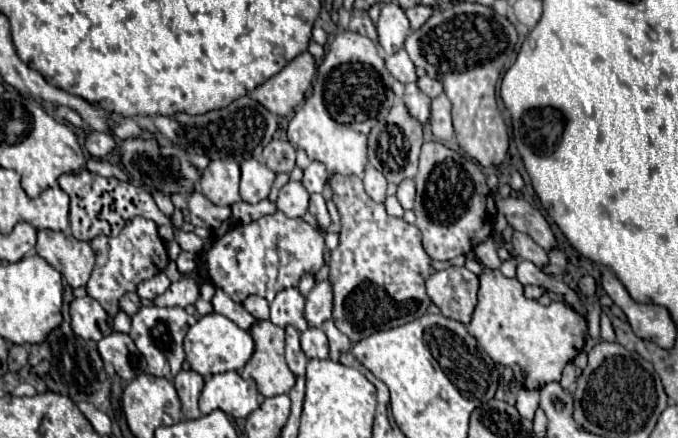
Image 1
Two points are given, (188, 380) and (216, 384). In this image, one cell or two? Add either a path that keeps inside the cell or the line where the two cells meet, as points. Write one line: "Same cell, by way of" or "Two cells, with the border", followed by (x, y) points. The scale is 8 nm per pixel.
Two cells, with the border (202, 415), (201, 410), (198, 406), (198, 402), (199, 397), (201, 396), (201, 391), (204, 387), (205, 377)

